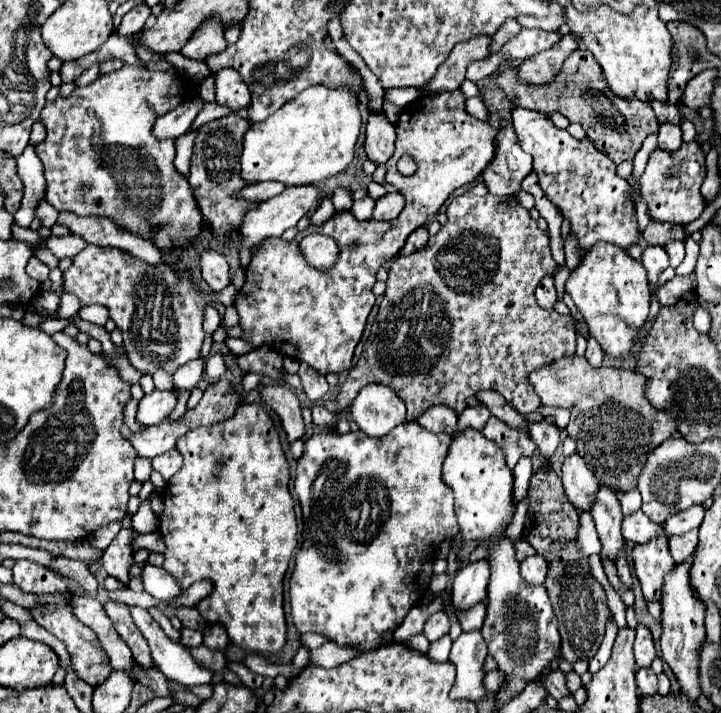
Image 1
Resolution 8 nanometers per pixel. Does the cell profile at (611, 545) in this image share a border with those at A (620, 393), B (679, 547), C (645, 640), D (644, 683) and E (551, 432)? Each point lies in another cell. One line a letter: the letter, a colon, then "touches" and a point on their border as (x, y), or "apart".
A: touches (608, 485)
B: apart
C: apart
D: apart
E: apart

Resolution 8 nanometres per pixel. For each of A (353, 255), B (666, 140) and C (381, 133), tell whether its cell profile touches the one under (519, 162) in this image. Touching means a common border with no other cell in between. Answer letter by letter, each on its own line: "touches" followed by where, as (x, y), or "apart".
A: touches (495, 153)
B: apart
C: apart

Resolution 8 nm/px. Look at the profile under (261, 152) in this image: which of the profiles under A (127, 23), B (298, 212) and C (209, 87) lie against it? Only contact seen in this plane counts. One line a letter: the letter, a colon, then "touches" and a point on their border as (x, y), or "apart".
A: apart
B: touches (301, 184)
C: apart

